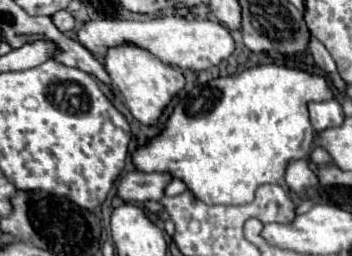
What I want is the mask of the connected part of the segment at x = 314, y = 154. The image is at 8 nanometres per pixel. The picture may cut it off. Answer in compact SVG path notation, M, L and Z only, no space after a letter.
M322 146L312 148L312 152L310 152L310 162L316 164L318 168L324 166L324 164L332 164L332 162L330 162L330 154L326 154L326 150L322 150Z

